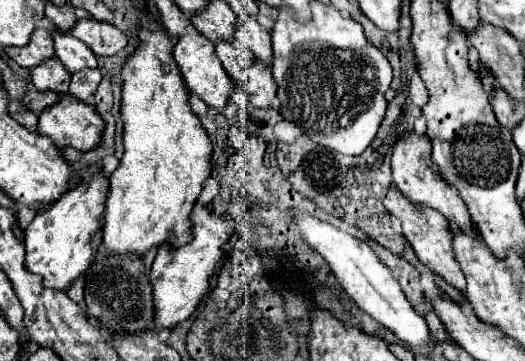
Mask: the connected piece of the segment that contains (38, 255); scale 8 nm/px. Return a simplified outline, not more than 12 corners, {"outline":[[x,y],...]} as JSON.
{"outline":[[81,175],[25,229],[27,269],[67,289],[93,259],[109,179]]}

